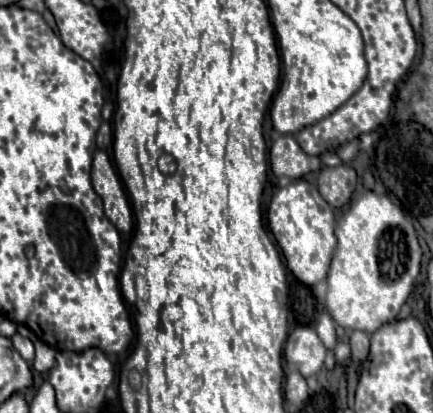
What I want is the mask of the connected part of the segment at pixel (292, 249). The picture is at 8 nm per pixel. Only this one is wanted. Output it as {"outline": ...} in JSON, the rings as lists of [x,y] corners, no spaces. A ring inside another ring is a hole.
{"outline":[[[292,180],[288,186],[280,188],[268,206],[268,226],[282,248],[290,272],[304,282],[314,286],[326,278],[330,258],[336,246],[334,238],[334,212],[328,202],[320,196],[318,188],[306,180]]]}

